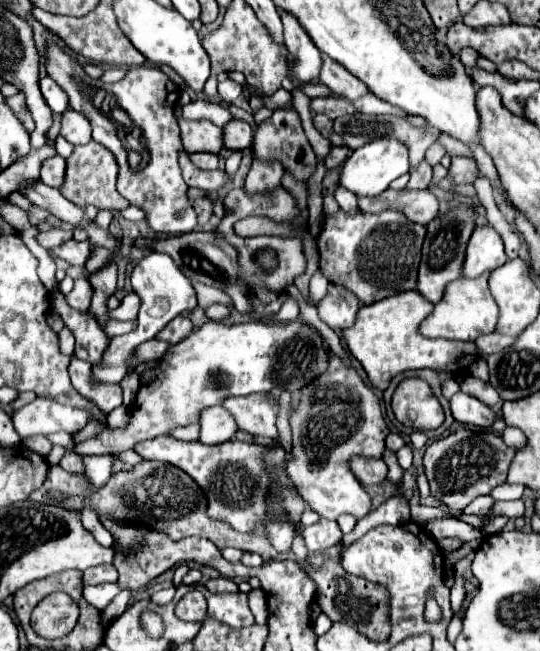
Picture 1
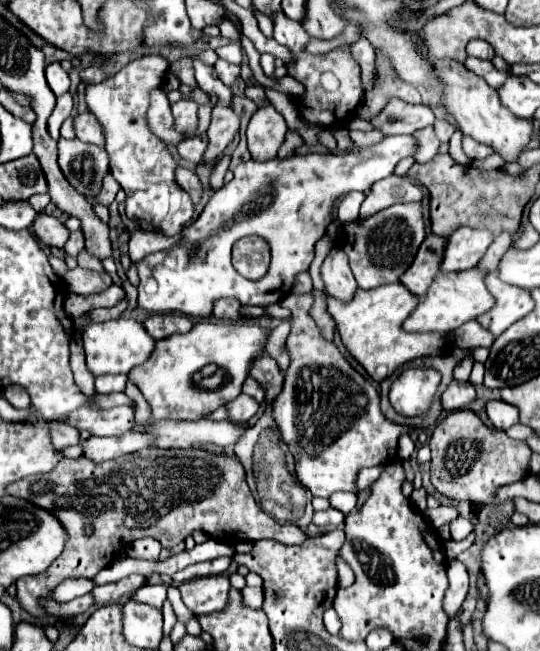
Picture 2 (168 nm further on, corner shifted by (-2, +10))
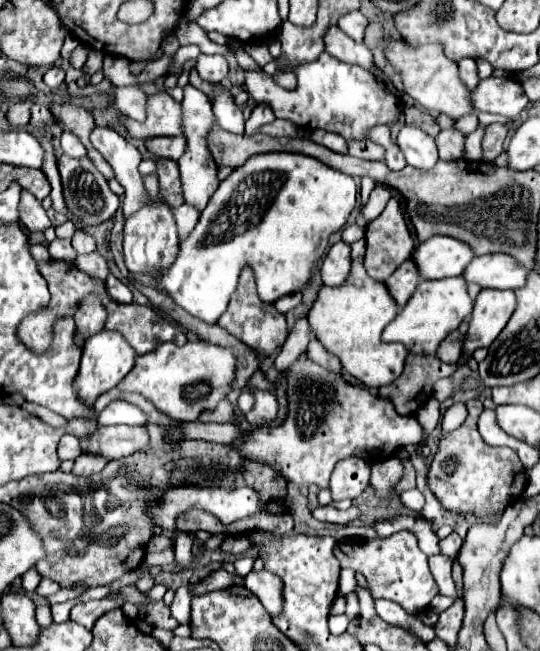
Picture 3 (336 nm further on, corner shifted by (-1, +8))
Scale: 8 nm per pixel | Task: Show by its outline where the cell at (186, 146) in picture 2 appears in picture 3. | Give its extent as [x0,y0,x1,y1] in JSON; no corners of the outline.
[145,136,185,160]

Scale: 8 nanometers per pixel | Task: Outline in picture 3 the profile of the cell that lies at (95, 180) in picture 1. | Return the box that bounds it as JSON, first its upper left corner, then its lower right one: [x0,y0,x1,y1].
[59,154,119,226]

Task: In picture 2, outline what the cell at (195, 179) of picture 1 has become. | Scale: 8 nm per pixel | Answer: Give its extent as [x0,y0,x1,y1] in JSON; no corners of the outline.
[148,90,184,148]

